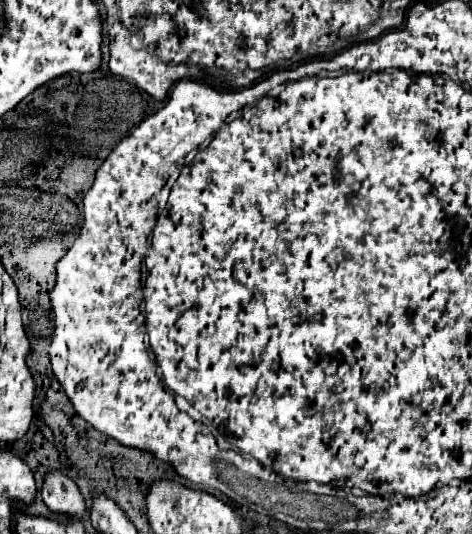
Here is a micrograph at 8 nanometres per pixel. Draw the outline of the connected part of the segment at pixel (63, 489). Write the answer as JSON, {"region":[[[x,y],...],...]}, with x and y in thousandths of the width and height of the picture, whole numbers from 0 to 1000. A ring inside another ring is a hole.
{"region":[[[123,880],[93,888],[93,906],[89,906],[85,925],[89,925],[93,944],[110,959],[144,963],[153,970],[169,970],[182,959],[178,933],[165,910],[157,906],[157,899],[148,899],[144,891],[136,891]]]}

